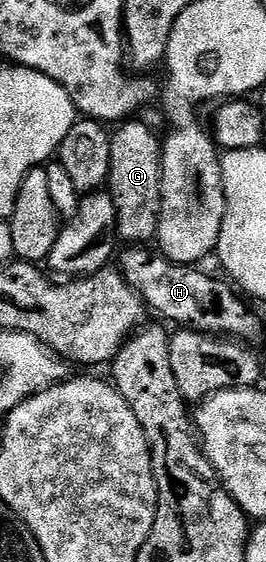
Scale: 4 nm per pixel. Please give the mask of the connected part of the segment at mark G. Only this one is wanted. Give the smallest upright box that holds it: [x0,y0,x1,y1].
[109,120,163,244]

